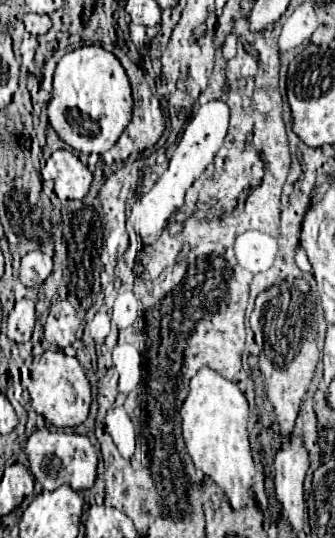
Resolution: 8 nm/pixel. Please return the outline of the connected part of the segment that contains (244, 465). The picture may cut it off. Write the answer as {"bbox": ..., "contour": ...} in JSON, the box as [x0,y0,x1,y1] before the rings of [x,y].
{"bbox":[180,367,254,509],"contour":[[[202,367],[190,379],[190,391],[180,409],[180,417],[182,417],[184,441],[196,469],[212,477],[224,489],[234,509],[248,505],[252,497],[254,461],[250,455],[250,443],[246,433],[248,401],[240,391],[240,387],[224,379],[218,371]]]}

